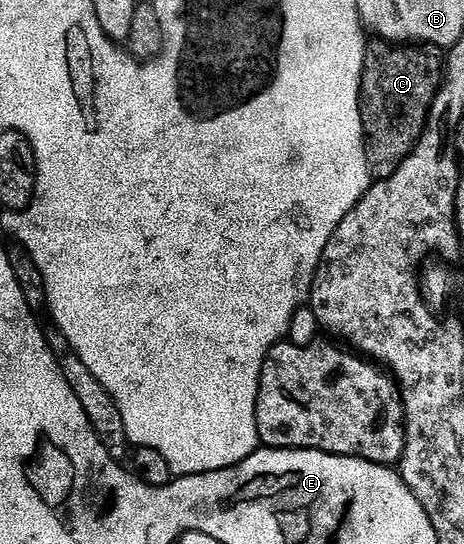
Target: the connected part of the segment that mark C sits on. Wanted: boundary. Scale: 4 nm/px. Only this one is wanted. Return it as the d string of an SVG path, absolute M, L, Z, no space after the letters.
M375 40L366 47L363 56L363 75L359 85L359 111L363 125L363 140L367 143L367 167L371 170L372 179L386 180L394 176L397 168L415 151L419 138L427 123L433 100L443 83L445 65L438 53L427 48L408 48L403 44L392 44Z

